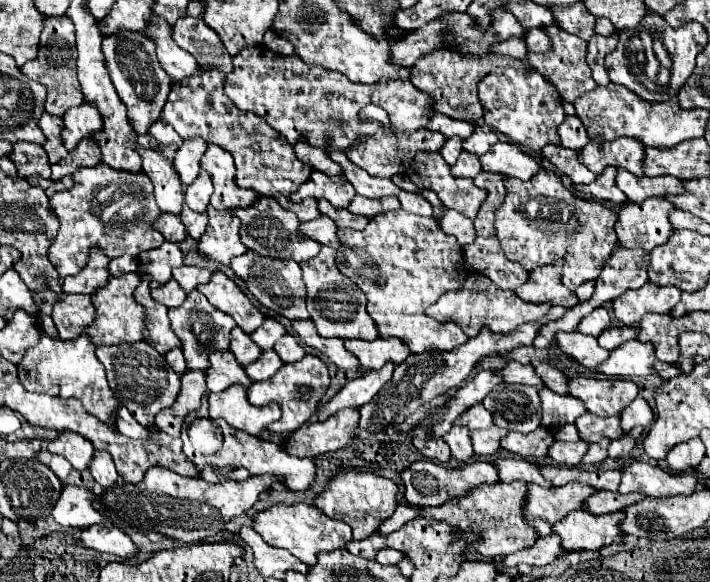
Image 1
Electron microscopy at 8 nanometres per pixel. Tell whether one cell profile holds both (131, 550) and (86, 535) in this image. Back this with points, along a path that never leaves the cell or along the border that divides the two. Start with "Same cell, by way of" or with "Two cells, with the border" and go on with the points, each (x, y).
Same cell, by way of (109, 545)

